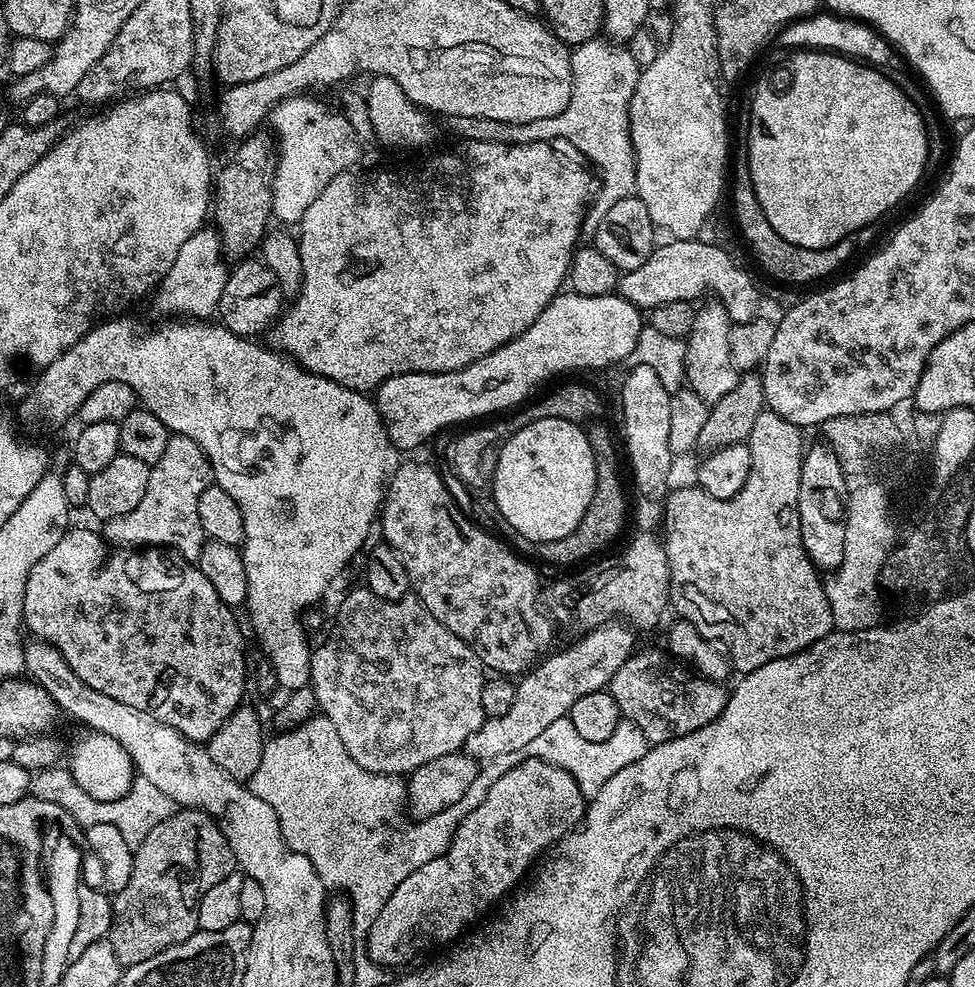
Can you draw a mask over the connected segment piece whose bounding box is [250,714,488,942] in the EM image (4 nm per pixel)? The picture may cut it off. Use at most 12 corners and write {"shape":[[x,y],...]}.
{"shape":[[313,714],[251,790],[352,905],[357,941],[487,787],[410,822],[405,781]]}

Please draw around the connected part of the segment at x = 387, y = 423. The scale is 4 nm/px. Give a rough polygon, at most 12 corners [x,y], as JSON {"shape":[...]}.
{"shape":[[555,296],[453,372],[376,385],[391,447],[523,405],[547,376],[627,361],[642,312]]}

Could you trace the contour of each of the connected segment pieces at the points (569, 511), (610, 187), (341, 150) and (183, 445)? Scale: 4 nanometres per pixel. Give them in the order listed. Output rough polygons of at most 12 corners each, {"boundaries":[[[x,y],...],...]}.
{"boundaries":[[[542,418],[490,493],[520,536],[565,538],[595,490],[581,425]],[[600,38],[572,52],[562,114],[447,117],[465,141],[569,140],[598,173],[580,223],[637,195],[628,108],[641,62]],[[281,102],[272,216],[295,225],[362,141],[323,102]],[[169,435],[142,502],[103,525],[124,550],[199,561],[198,498],[213,480],[198,442]]]}

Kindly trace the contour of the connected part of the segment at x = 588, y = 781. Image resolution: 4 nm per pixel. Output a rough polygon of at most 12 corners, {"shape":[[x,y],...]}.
{"shape":[[564,716],[523,752],[487,761],[502,778],[526,757],[569,772],[591,798],[638,762],[642,730],[620,719],[606,742],[588,742]]}

